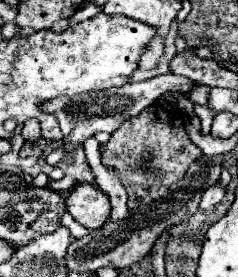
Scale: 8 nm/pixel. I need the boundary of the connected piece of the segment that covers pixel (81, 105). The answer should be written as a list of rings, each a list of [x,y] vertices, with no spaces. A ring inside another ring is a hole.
[[[162,74],[156,78],[144,80],[144,82],[124,84],[124,86],[102,90],[102,92],[82,92],[82,94],[74,94],[74,96],[58,96],[54,100],[46,100],[44,104],[40,104],[40,110],[56,116],[60,128],[64,130],[64,140],[62,140],[62,146],[58,146],[54,152],[50,152],[44,158],[44,162],[48,166],[58,166],[58,162],[68,158],[78,146],[82,146],[82,142],[86,138],[94,136],[96,132],[112,134],[124,120],[138,116],[146,106],[154,104],[154,100],[158,100],[168,90],[180,88],[180,92],[188,94],[192,90],[192,86],[194,86],[192,80],[184,80],[182,76],[174,76],[174,74]],[[68,136],[72,136],[72,140],[68,140]]]

